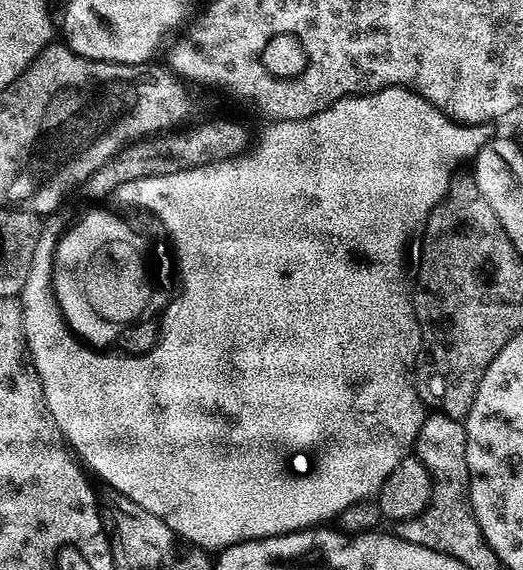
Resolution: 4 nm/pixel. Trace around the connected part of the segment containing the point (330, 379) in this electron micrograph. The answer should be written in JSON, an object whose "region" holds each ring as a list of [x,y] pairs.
{"region":[[[407,86],[383,88],[380,92],[372,92],[369,96],[346,96],[345,99],[333,102],[325,110],[304,120],[277,120],[266,126],[268,128],[260,134],[259,141],[256,144],[254,141],[238,156],[231,156],[228,160],[215,160],[211,164],[202,164],[189,170],[181,170],[177,174],[150,176],[123,184],[123,200],[135,200],[135,207],[138,204],[147,204],[147,214],[159,212],[159,216],[163,216],[163,224],[171,224],[171,232],[175,232],[175,244],[179,244],[179,260],[183,260],[183,280],[187,280],[187,292],[183,292],[183,300],[179,300],[179,304],[175,304],[175,308],[171,308],[171,312],[167,312],[167,336],[163,336],[163,348],[159,348],[159,352],[155,352],[155,356],[147,356],[147,360],[103,360],[103,356],[91,356],[91,352],[83,352],[83,348],[79,348],[79,344],[75,344],[75,340],[71,340],[71,336],[67,336],[67,328],[63,328],[63,320],[59,320],[59,312],[55,312],[55,300],[51,300],[51,288],[47,288],[47,271],[51,266],[51,254],[35,259],[21,293],[27,351],[41,378],[41,386],[45,390],[45,402],[72,453],[92,473],[95,471],[103,479],[102,483],[106,487],[125,494],[125,498],[137,502],[137,506],[141,506],[141,510],[149,510],[149,514],[153,514],[153,518],[161,518],[161,522],[165,522],[165,526],[169,526],[169,530],[173,530],[176,536],[196,546],[239,545],[246,540],[264,540],[270,536],[284,536],[290,532],[299,532],[303,528],[322,525],[324,522],[329,522],[327,521],[329,519],[332,521],[340,512],[343,512],[351,504],[355,504],[356,501],[372,499],[378,493],[385,478],[412,451],[415,438],[423,425],[425,405],[419,398],[418,387],[414,383],[411,385],[411,371],[415,368],[415,359],[418,356],[420,359],[421,356],[421,337],[419,323],[415,317],[413,296],[410,291],[407,293],[407,268],[403,265],[403,259],[407,256],[407,243],[410,242],[414,232],[416,235],[420,231],[421,225],[426,221],[429,213],[446,196],[451,185],[451,177],[457,170],[455,166],[461,160],[470,161],[478,152],[479,147],[482,144],[488,144],[493,138],[491,124],[457,124],[454,120],[448,119],[443,112],[438,112],[429,101],[418,96]]]}

